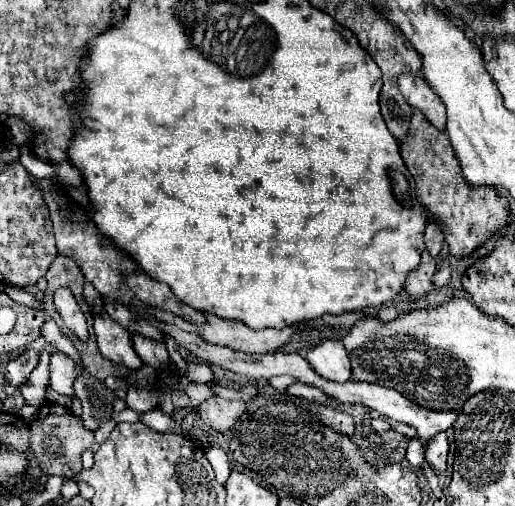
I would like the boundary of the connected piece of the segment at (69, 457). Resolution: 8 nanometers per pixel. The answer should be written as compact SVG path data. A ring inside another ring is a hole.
M47 403L47 405L39 407L37 419L29 425L29 429L31 429L31 451L39 459L41 471L47 473L47 475L59 475L63 479L75 477L81 471L81 453L85 449L89 449L91 443L95 441L93 439L93 431L85 429L83 421L79 417L75 417L67 407L61 407L61 405L55 405L55 403ZM47 435L55 435L55 437L61 439L61 443L63 443L63 457L53 459L53 457L47 457L43 453L43 439Z

